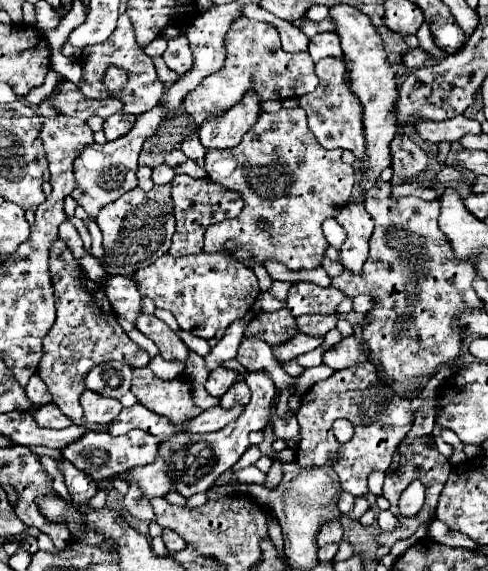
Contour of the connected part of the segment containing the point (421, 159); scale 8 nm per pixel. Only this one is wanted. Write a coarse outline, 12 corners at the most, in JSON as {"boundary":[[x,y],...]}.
{"boundary":[[401,133],[391,143],[397,181],[427,167],[423,149]]}

